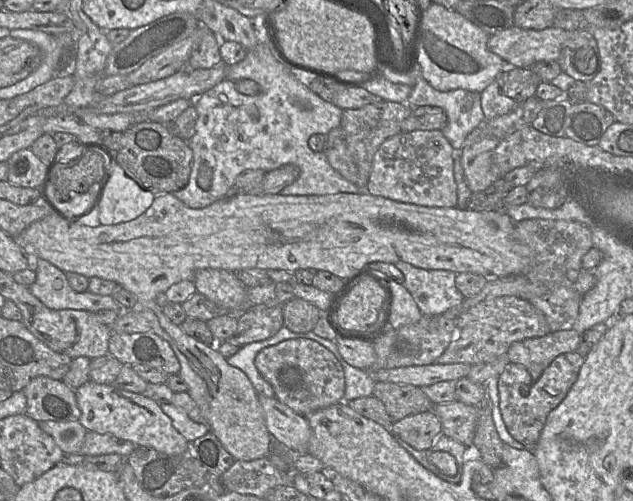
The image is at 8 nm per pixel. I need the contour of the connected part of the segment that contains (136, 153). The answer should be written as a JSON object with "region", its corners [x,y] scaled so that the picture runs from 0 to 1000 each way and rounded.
{"region":[[[224,244],[194,265],[194,293],[182,307],[199,349],[242,387],[267,387],[291,375],[300,355],[305,301],[297,281],[281,271],[267,250]]]}

